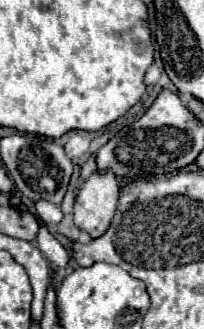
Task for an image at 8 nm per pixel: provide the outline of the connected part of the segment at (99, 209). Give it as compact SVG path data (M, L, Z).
M107 170L103 174L99 172L93 172L85 184L81 186L77 198L75 198L75 224L89 232L91 238L99 238L111 224L111 218L113 218L113 212L115 212L115 206L117 206L117 198L119 198L119 184L117 184L117 176Z

